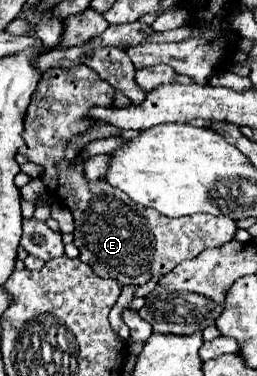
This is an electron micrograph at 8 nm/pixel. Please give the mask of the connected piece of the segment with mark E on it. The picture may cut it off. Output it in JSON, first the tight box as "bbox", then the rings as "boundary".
{"bbox":[22,64,236,286],"boundary":[[[84,64],[72,68],[54,68],[42,74],[38,88],[24,120],[22,154],[44,166],[42,180],[56,202],[70,208],[74,214],[74,246],[80,250],[80,260],[90,264],[102,278],[112,278],[120,286],[146,284],[152,274],[166,274],[180,262],[198,256],[206,248],[222,246],[236,234],[236,222],[227,216],[194,214],[168,218],[152,208],[138,206],[122,190],[112,188],[106,180],[88,182],[82,172],[82,156],[74,164],[64,160],[64,150],[70,138],[84,134],[90,128],[86,112],[94,106],[112,106],[114,88],[104,82],[94,70]]]}

